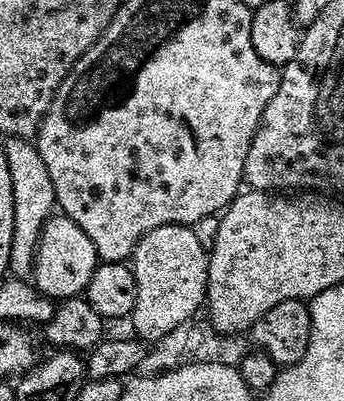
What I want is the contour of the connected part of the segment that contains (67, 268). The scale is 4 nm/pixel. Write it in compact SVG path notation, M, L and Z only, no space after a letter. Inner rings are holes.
M64 213L54 214L41 230L41 238L37 240L35 262L31 268L32 282L37 290L54 301L84 296L92 275L99 266L97 250L91 245L91 237L75 225Z

